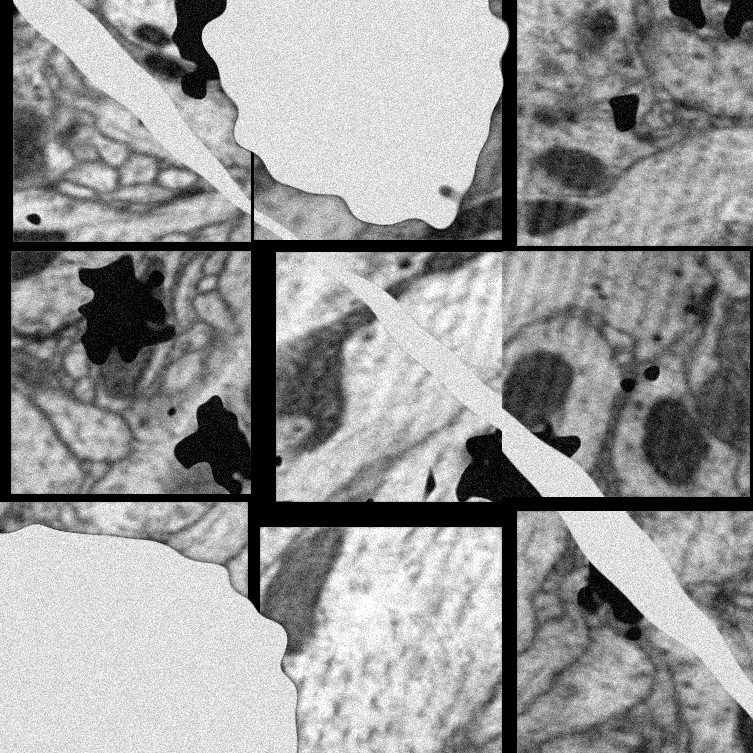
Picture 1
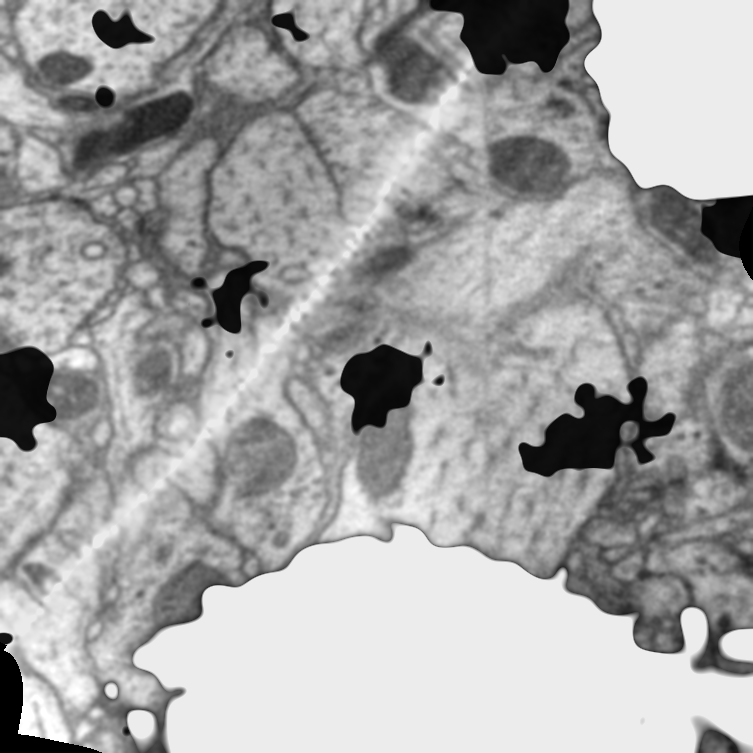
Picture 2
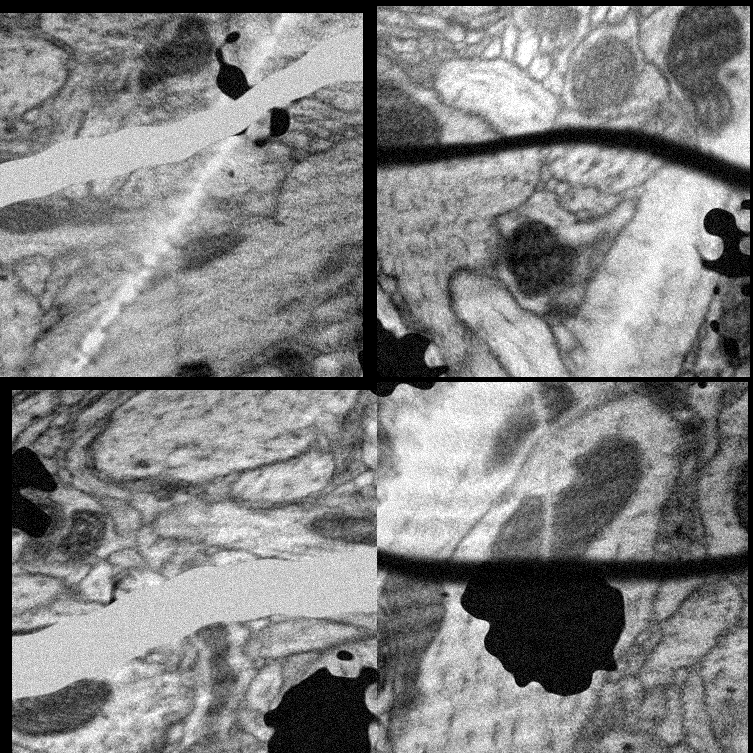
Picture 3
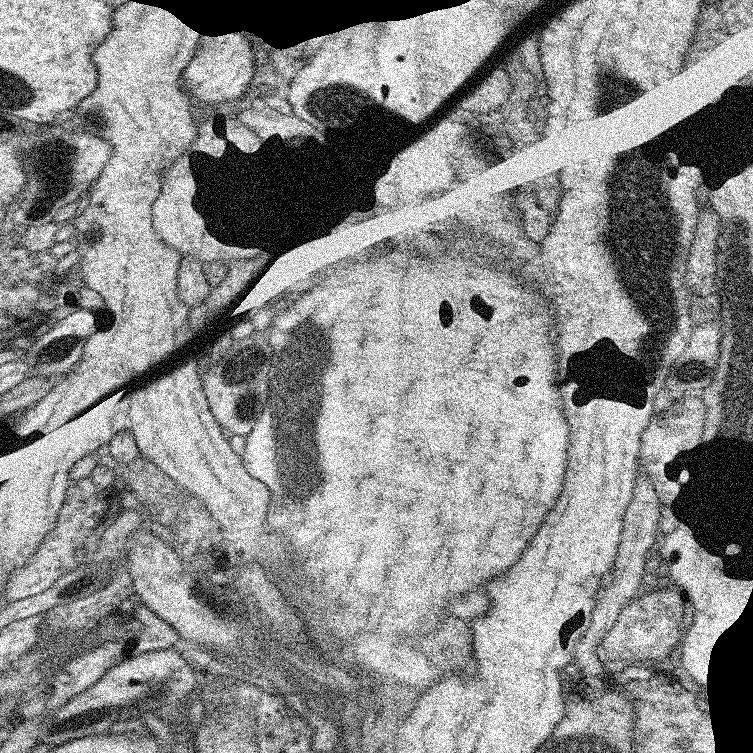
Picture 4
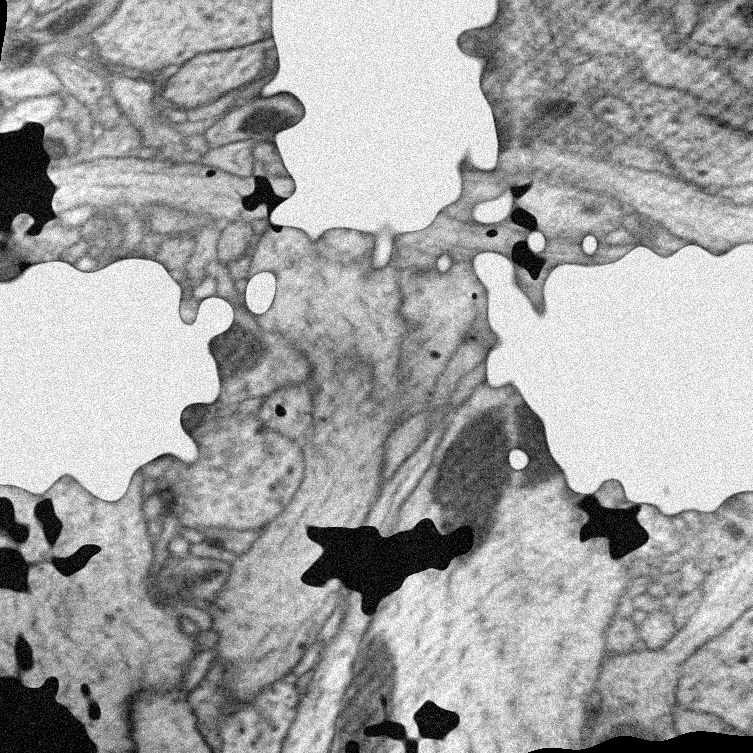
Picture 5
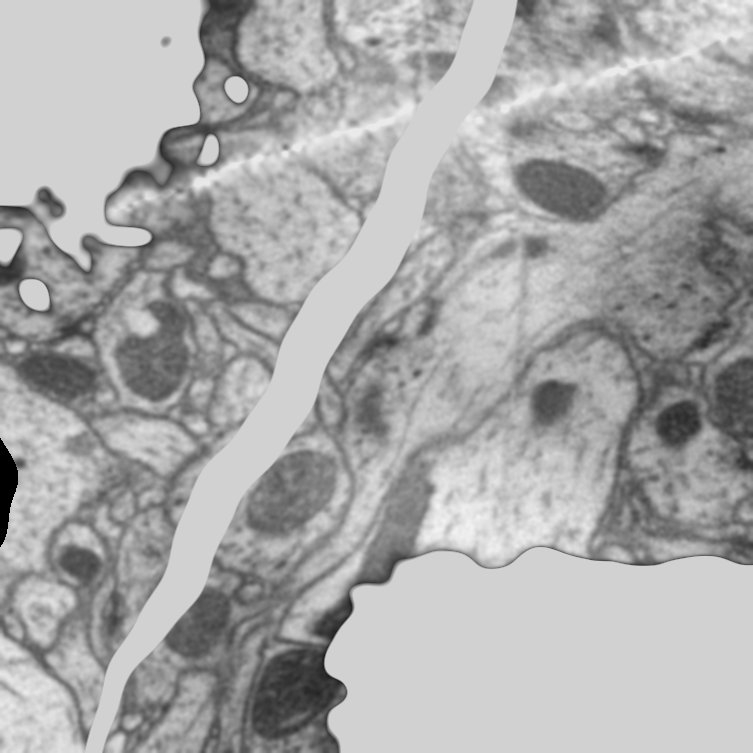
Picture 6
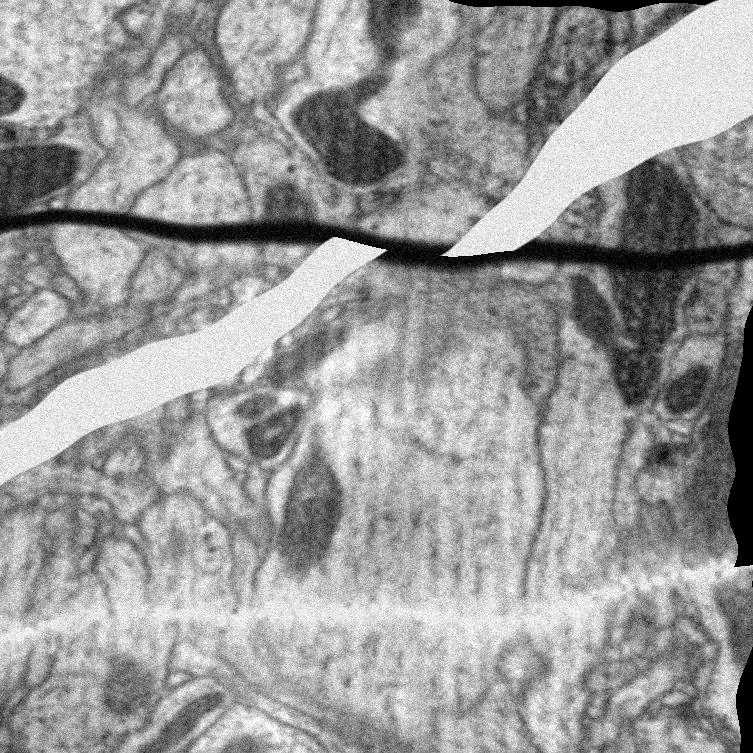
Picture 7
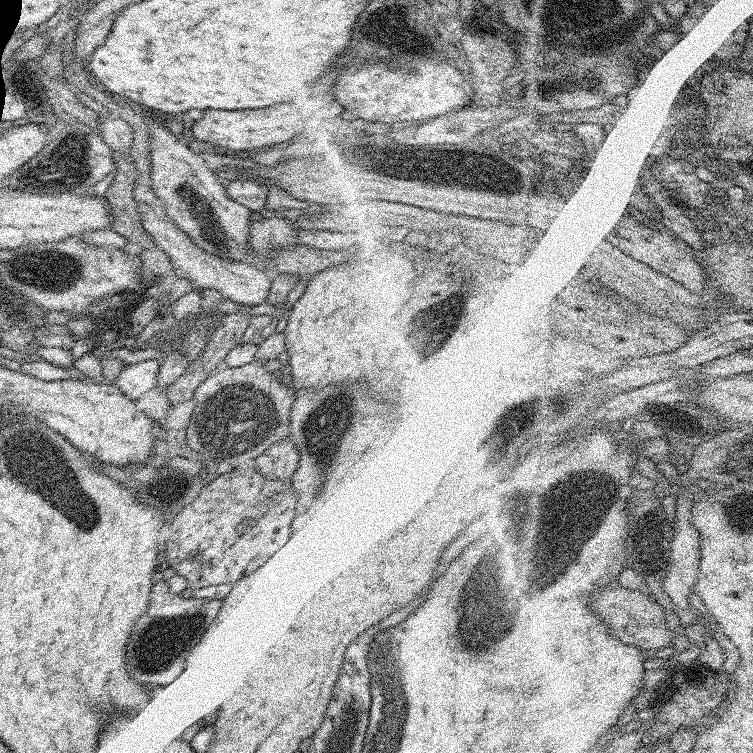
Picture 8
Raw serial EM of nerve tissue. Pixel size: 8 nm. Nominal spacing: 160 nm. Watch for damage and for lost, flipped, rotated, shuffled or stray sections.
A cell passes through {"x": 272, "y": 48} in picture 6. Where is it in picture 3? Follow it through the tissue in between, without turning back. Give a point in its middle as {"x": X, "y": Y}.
{"x": 2, "y": 71}

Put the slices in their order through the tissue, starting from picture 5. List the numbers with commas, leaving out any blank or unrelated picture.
5, 8, 3, 1, 6, 2, 7, 4

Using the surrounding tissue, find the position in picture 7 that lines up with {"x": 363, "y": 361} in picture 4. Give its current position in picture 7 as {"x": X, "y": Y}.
{"x": 380, "y": 378}

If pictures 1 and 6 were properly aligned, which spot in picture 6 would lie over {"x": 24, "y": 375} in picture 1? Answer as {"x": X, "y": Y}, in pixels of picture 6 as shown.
{"x": 35, "y": 377}

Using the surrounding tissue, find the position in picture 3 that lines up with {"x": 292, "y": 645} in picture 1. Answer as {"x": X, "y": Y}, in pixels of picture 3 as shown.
{"x": 418, "y": 620}

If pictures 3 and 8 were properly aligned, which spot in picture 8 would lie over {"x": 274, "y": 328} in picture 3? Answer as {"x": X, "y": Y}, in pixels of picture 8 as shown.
{"x": 641, "y": 379}

